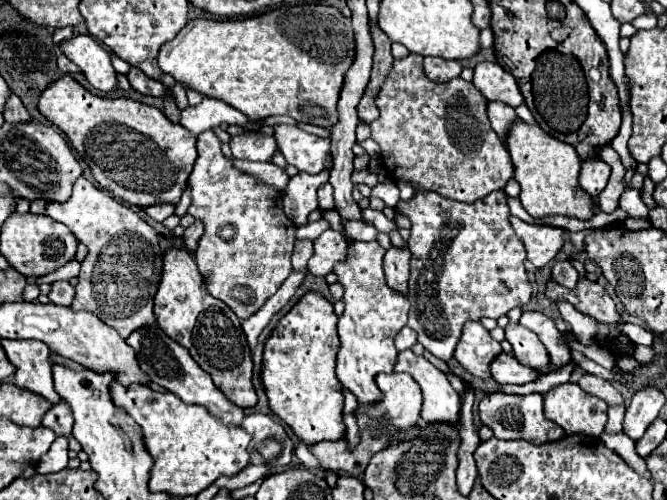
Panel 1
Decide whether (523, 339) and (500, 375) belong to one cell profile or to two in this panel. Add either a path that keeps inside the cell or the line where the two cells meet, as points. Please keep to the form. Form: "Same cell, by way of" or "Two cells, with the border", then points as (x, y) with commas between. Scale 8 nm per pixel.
Two cells, with the border (513, 355), (515, 355), (517, 357), (517, 360), (519, 360), (519, 362), (522, 362), (524, 365), (545, 372)

